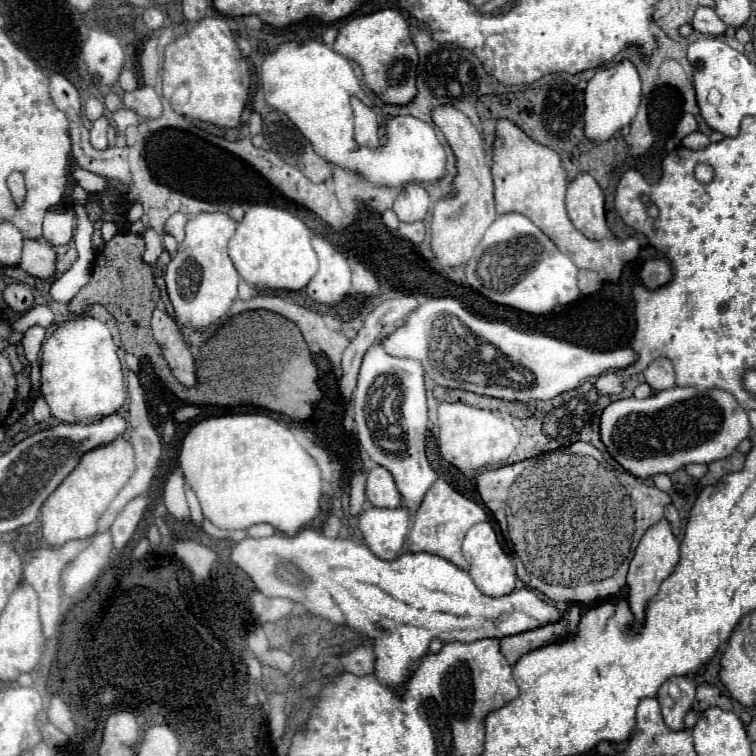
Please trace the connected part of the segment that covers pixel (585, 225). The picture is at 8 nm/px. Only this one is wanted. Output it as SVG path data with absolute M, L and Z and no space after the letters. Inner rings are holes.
M577 175L567 189L567 211L573 225L587 239L605 239L609 229L605 223L605 195L591 175Z

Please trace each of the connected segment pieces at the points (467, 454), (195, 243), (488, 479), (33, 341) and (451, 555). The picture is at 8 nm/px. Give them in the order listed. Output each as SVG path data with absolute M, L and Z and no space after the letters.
M441 403L439 405L439 445L441 457L455 465L459 471L477 471L489 463L505 461L519 443L515 427L497 411L477 409L465 403Z
M223 211L199 213L185 225L185 239L179 245L177 255L171 259L165 281L169 299L175 307L179 325L191 325L195 329L207 327L227 315L231 303L237 299L239 273L227 255L227 241L235 233L235 221Z
M525 459L525 461L513 463L513 465L499 467L495 471L483 471L475 477L477 491L479 491L485 507L489 509L494 518L501 515L501 511L505 511L509 489L513 485L513 481L523 473L525 467L529 467L533 463L535 463L533 459Z
M33 327L33 329L27 329L25 335L23 335L23 349L25 349L25 357L29 359L29 365L31 366L31 385L33 389L39 389L40 387L40 368L37 361L37 355L39 355L39 349L45 341L45 327Z
M437 479L431 489L425 493L415 517L413 517L413 527L409 531L407 537L407 547L413 553L419 551L427 551L433 553L437 557L443 557L447 561L451 561L453 565L461 567L461 569L469 569L469 563L465 561L463 553L461 553L461 543L465 533L469 531L469 527L473 527L475 523L487 521L488 516L484 508L476 501L463 497L461 493L457 493L451 485L447 485L443 479Z

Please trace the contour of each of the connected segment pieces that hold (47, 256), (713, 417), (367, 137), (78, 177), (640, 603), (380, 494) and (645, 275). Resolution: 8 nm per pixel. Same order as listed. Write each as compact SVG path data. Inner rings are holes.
M25 239L19 267L37 279L49 281L57 269L57 255L53 245L43 239Z
M671 387L647 399L627 397L613 401L601 415L601 441L611 457L631 475L647 479L657 473L673 473L689 463L711 463L729 457L749 435L747 411L721 389L697 391Z
M353 101L351 105L355 111L355 141L361 147L377 147L379 145L379 123L377 123L375 107L363 101Z
M73 163L73 169L71 169L71 177L87 191L87 193L95 193L95 191L103 191L105 189L105 179L91 173L91 171L85 171L83 167L79 167L79 163Z
M661 519L659 523L655 523L651 529L647 529L647 533L643 535L639 547L635 549L635 557L631 559L629 565L629 575L627 575L627 585L629 585L629 607L633 611L633 615L641 621L643 619L643 611L647 601L659 591L659 585L675 571L677 563L679 563L679 539L673 533L673 527L667 519Z
M375 467L367 475L367 499L373 507L401 507L401 493L397 491L393 475L385 467Z
M651 259L651 261L645 261L643 263L643 271L641 271L641 279L643 279L643 285L647 289L659 289L663 287L665 283L671 281L671 267L665 259Z

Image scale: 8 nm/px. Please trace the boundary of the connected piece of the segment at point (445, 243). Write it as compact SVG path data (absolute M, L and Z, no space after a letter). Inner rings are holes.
M441 105L431 113L433 123L445 135L457 165L457 175L453 179L453 191L433 205L433 221L431 221L431 249L441 265L455 267L465 265L467 259L473 257L475 245L481 241L483 233L489 229L491 221L497 217L493 203L493 181L491 171L485 159L483 143L479 131L473 127L467 115L457 111L455 107Z

